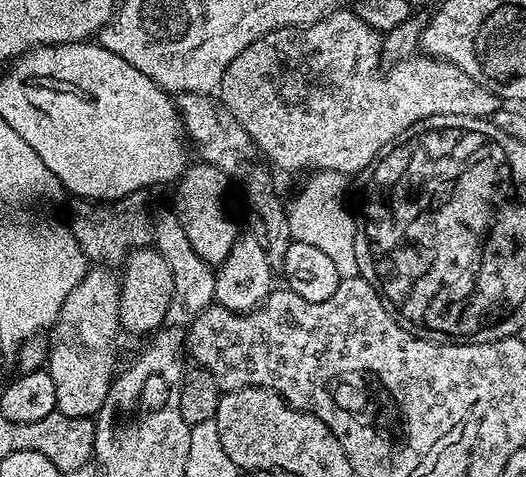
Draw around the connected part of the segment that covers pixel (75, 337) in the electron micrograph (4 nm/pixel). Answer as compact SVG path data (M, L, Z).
M95 265L85 273L73 293L65 297L61 312L63 343L52 346L49 351L49 370L57 389L55 410L65 417L89 419L98 416L116 378L115 351L110 346L115 341L115 334L121 331L119 281L120 276L114 270Z

